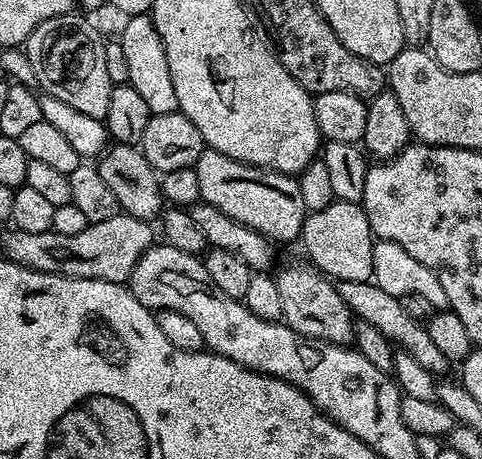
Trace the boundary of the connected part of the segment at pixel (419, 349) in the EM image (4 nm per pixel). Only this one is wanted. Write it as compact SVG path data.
M373 281L340 282L337 283L337 288L344 304L348 304L355 319L372 324L372 328L376 328L385 338L389 338L391 343L398 345L399 342L398 346L403 351L412 355L434 376L442 376L447 373L448 359L444 356L444 352L440 352L440 348L436 348L436 344L432 344L432 336L428 336L425 325L419 319L408 316L408 312L404 312L401 298L388 296L388 292L384 292L384 288L375 286Z

